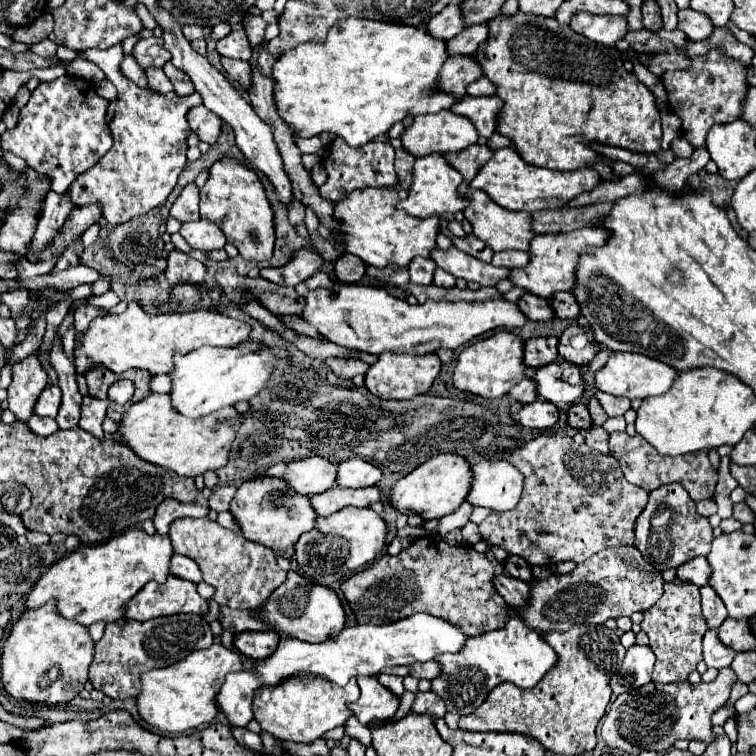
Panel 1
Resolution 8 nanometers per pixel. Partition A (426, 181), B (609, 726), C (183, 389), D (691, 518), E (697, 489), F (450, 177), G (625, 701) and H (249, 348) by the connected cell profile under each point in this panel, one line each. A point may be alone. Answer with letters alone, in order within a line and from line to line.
A F
B G
C H
D
E

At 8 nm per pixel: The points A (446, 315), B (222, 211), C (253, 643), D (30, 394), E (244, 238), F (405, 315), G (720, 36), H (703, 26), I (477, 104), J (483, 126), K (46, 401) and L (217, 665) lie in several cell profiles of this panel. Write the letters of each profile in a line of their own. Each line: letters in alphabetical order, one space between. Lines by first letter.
A F
B E
C
D
G
H
I J
K
L

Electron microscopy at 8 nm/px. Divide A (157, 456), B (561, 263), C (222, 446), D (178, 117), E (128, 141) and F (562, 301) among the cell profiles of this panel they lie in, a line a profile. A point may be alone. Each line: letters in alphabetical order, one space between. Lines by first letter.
A C
B
D E
F

